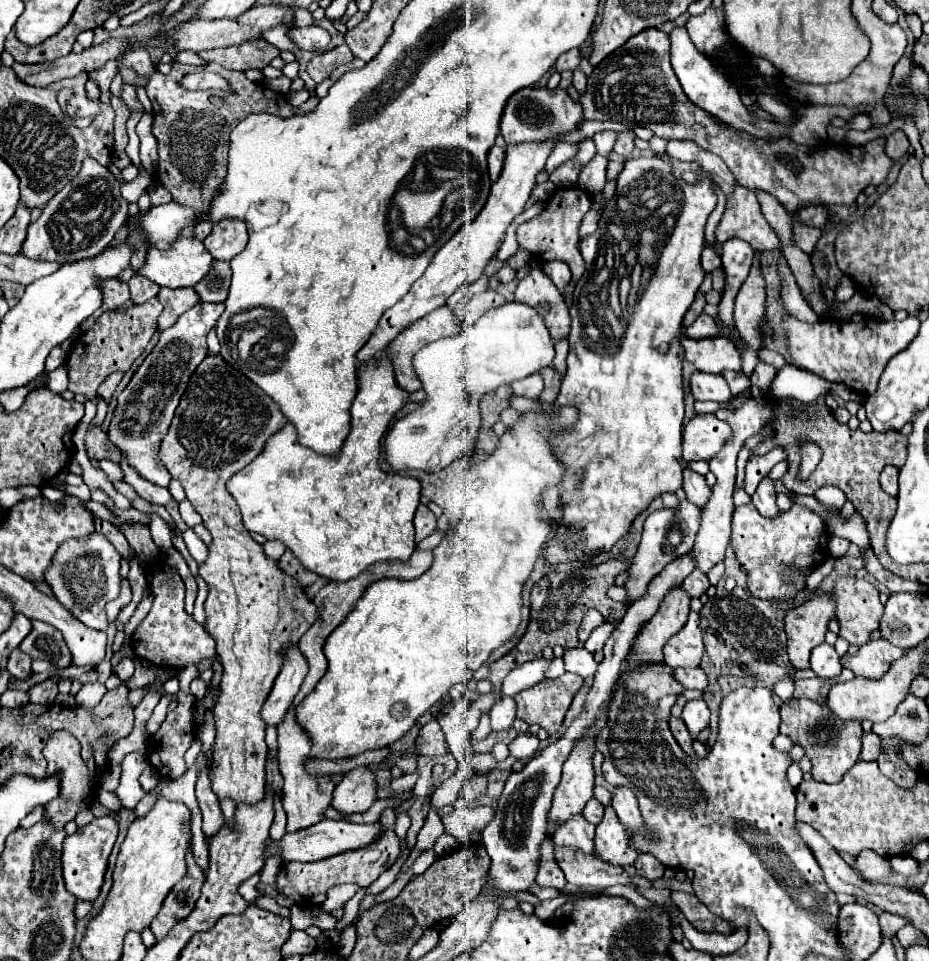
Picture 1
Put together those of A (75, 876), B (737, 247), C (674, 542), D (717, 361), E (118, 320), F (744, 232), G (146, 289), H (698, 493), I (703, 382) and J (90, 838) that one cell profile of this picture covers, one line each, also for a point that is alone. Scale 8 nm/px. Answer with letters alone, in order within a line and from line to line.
A J
B
C
D
E
F
G
H
I

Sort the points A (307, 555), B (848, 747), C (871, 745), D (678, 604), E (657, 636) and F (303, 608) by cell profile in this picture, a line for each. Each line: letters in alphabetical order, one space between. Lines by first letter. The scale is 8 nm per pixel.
A
B
C
D E
F

